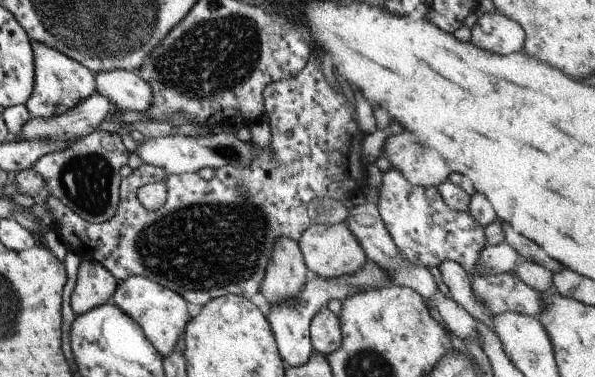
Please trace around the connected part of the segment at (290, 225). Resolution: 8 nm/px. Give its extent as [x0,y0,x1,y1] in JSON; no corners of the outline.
[45,50,366,305]

